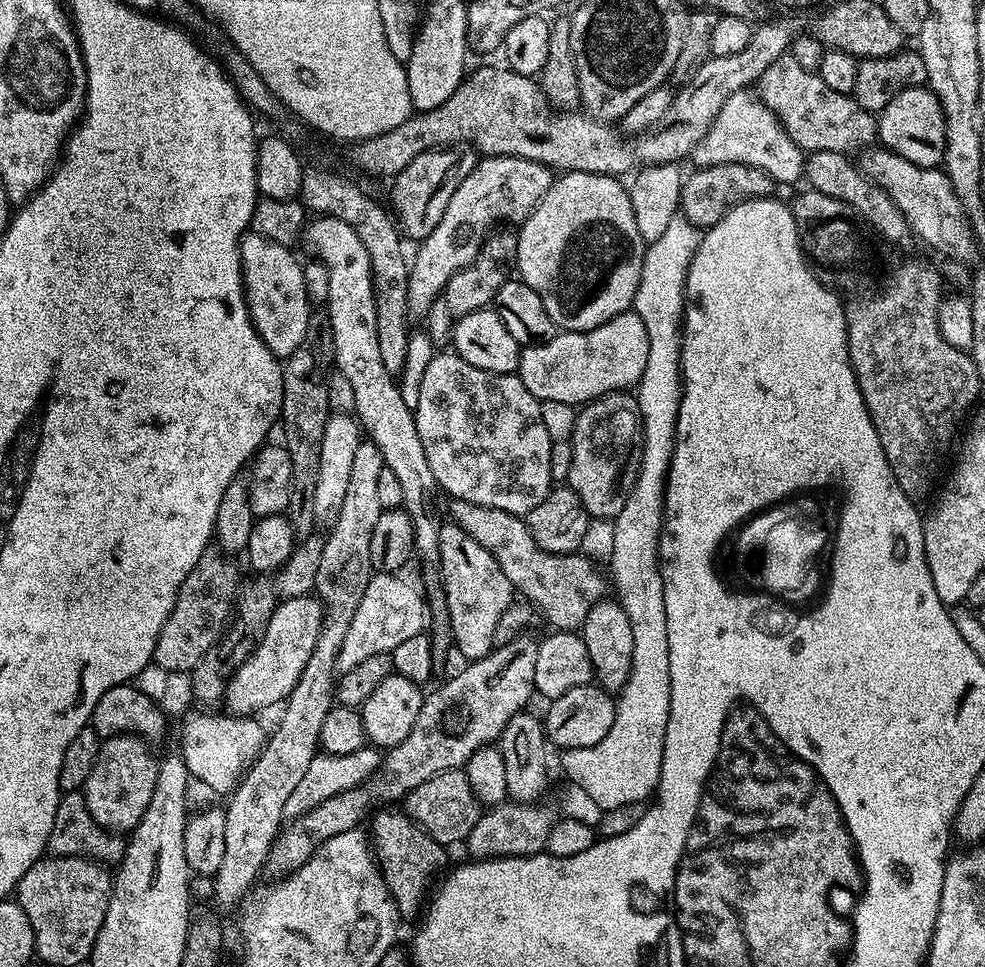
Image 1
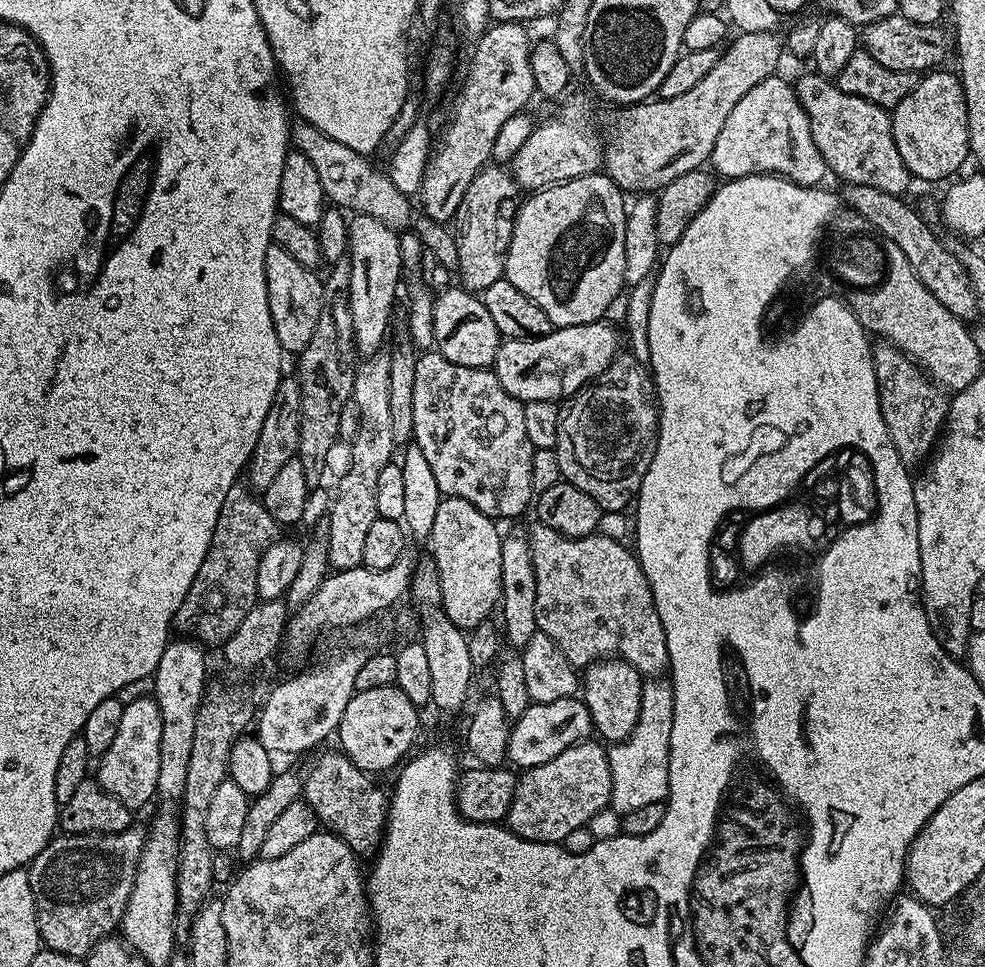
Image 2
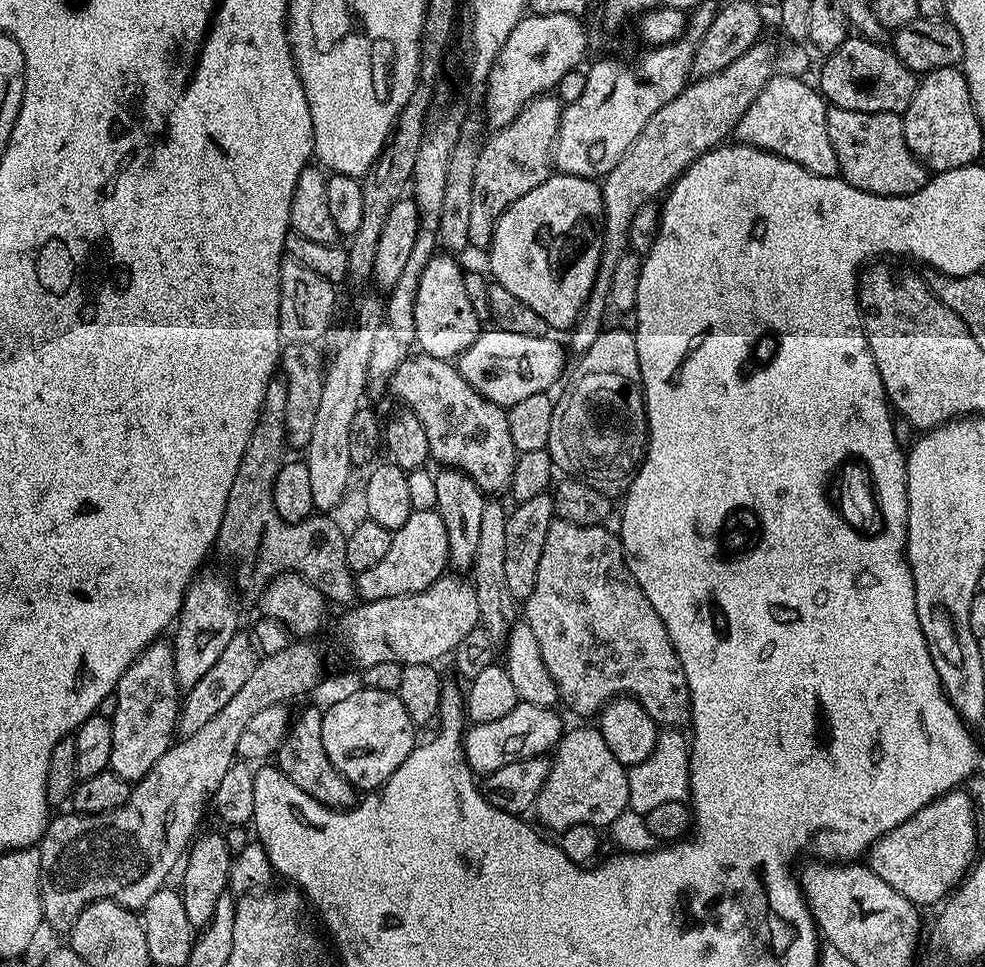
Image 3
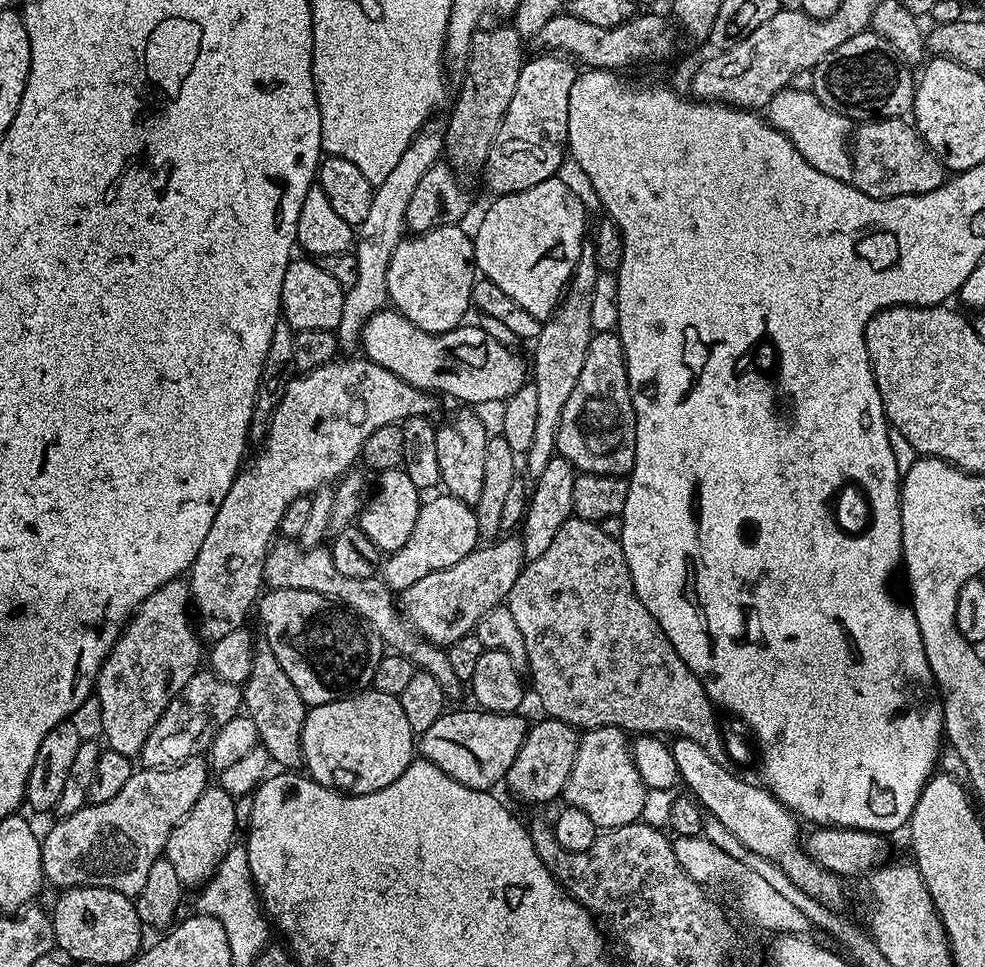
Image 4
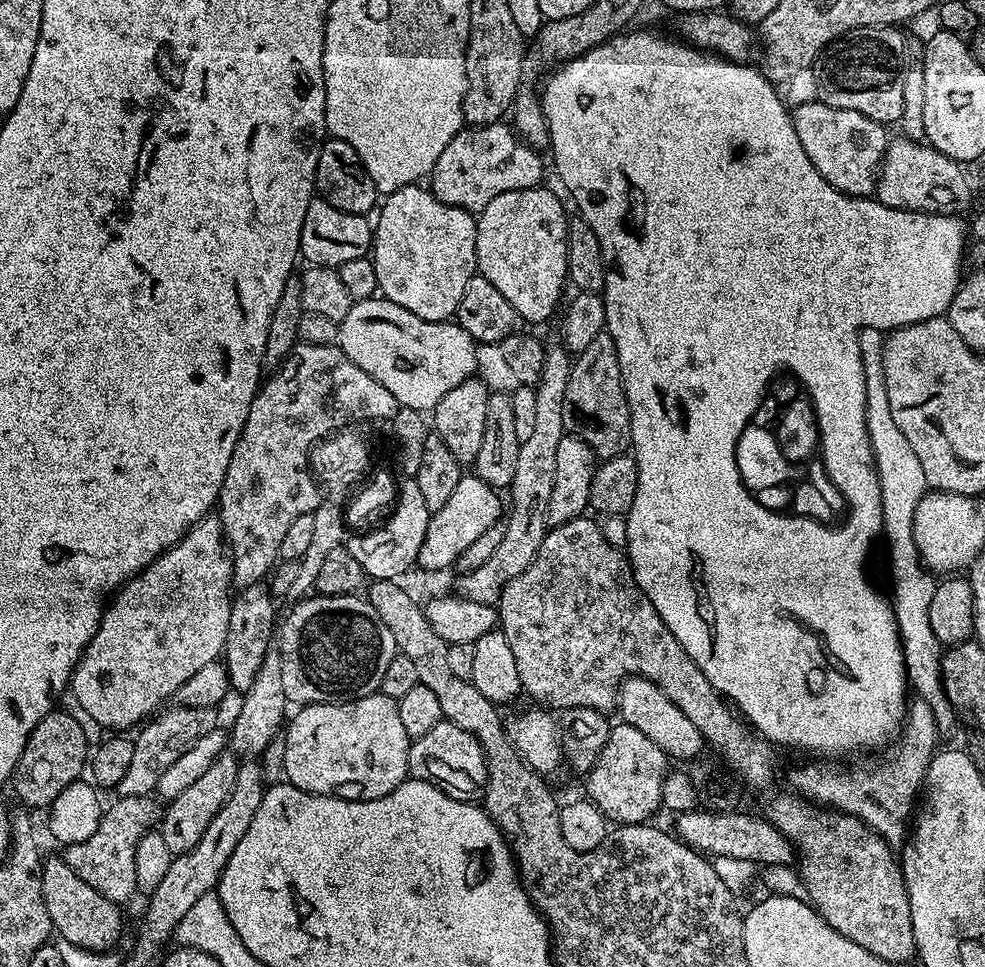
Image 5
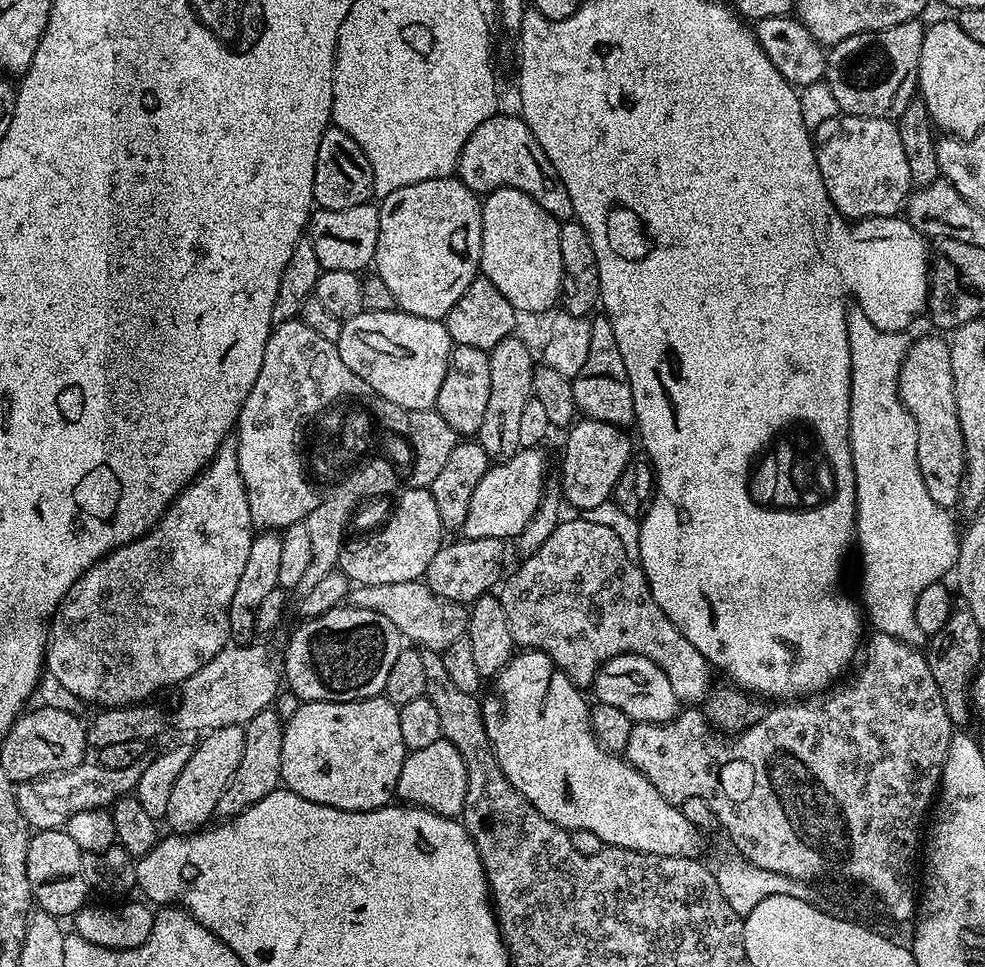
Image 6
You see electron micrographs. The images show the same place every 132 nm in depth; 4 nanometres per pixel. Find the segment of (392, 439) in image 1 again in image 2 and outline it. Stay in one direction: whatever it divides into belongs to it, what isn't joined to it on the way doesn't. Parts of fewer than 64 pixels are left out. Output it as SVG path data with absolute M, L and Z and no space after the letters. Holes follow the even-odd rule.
M359 214L348 220L348 255L350 266L350 310L356 331L356 350L367 358L381 351L388 323L392 320L392 307L396 304L396 287L402 277L400 237L390 226Z

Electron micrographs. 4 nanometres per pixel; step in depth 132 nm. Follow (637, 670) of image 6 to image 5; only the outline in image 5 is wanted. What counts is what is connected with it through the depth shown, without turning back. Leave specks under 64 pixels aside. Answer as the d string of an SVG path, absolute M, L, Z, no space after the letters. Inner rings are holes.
M630 676L620 685L619 712L619 719L623 723L634 726L634 730L642 730L642 734L646 734L646 738L650 738L650 742L654 742L654 746L661 748L673 761L695 761L701 755L700 748L705 747L698 726L694 726L694 722L690 722L690 718L686 718L686 714L682 714L682 710L678 710L674 702L670 702L668 695L645 676Z

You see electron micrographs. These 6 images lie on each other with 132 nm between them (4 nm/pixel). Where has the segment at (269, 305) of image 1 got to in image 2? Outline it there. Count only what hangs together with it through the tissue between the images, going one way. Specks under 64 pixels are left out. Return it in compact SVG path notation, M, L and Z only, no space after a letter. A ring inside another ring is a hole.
M271 247L266 250L266 294L270 298L270 318L274 318L274 330L285 353L298 354L310 342L318 314L324 301L323 279L311 268L302 266L286 250Z

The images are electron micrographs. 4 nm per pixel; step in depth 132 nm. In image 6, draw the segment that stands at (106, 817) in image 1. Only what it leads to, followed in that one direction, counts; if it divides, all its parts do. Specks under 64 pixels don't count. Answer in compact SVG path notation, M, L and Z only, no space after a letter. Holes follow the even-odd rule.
M225 442L221 444L219 452L208 465L197 474L192 483L187 484L183 490L172 499L163 516L148 529L144 536L137 540L131 540L129 544L114 549L95 564L89 566L74 582L72 589L66 594L66 598L56 609L50 625L50 635L46 649L46 670L62 682L66 690L77 696L78 699L89 705L100 704L104 708L118 708L121 706L136 706L147 696L160 692L163 688L175 689L189 680L210 658L214 658L224 648L229 647L230 633L230 598L234 598L234 589L238 587L238 578L246 566L246 557L250 554L254 525L250 518L250 502L246 498L246 486L242 482L242 474L238 470L238 458L236 457L235 443Z

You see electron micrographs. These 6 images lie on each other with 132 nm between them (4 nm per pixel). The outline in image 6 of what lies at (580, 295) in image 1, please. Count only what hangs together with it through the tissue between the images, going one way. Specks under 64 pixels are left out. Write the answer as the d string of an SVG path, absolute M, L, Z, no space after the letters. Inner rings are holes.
M500 188L497 192L487 193L483 197L480 213L482 275L498 286L502 298L506 298L506 302L510 302L517 313L555 309L560 300L560 283L564 277L562 249L558 247L561 221L538 206L532 196L513 188Z

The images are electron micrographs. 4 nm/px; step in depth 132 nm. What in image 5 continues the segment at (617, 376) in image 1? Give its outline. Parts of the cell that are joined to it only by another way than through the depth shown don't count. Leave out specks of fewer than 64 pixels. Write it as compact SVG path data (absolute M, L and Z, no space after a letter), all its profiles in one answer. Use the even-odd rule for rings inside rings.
M383 298L371 300L358 300L352 305L352 315L339 321L340 339L338 347L354 362L354 366L362 366L370 378L378 378L390 394L394 394L397 405L400 408L413 408L421 414L435 409L438 402L454 386L458 386L464 380L471 380L476 372L476 341L462 330L455 322L441 322L439 320L423 320L418 314L410 314L402 306Z

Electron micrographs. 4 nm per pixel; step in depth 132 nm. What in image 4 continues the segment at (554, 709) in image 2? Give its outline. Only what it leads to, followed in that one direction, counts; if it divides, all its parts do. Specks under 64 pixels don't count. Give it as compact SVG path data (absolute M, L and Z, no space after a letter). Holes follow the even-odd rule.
M446 710L442 713L438 722L430 726L430 730L419 733L418 752L423 759L438 766L438 770L462 782L462 786L487 792L495 789L495 784L507 777L514 758L518 758L518 750L526 738L530 724L520 714L471 711Z

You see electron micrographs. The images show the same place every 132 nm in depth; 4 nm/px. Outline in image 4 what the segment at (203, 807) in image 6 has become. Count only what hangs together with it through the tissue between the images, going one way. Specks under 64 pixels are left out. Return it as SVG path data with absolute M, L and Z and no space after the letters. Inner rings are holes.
M209 786L194 802L192 809L174 826L170 838L164 847L163 859L174 866L178 873L181 885L197 884L203 886L212 879L216 873L216 867L222 862L222 858L234 847L232 840L236 836L236 804L237 801L226 790L219 786Z

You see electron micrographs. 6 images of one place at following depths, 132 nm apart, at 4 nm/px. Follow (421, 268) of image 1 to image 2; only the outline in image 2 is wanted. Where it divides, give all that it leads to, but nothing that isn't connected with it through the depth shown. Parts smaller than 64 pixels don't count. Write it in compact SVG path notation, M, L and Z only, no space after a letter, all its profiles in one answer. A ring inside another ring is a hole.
M568 112L533 127L510 161L510 171L517 185L527 190L549 188L563 180L591 176L601 168L602 140L596 137L594 129L588 128L588 120L580 112Z

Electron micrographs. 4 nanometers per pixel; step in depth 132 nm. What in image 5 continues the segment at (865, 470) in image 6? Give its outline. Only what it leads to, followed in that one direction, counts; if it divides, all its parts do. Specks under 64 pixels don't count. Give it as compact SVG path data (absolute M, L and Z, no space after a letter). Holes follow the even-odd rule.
M863 328L858 338L858 346L862 354L862 366L866 374L866 430L870 434L870 446L874 450L874 462L876 463L876 473L880 479L880 489L882 490L882 540L888 543L888 568L892 571L892 592L890 591L890 603L892 613L898 626L900 635L900 645L904 651L904 668L908 672L908 682L911 691L919 699L930 706L934 714L934 722L940 731L940 740L952 742L959 730L960 724L958 714L952 707L952 703L946 698L942 674L940 673L940 658L942 646L938 638L934 638L934 630L930 627L930 601L934 599L934 590L938 583L937 577L924 567L920 560L918 550L914 546L914 510L918 508L918 502L924 497L924 493L929 491L926 482L926 474L922 474L922 465L918 462L918 454L910 447L910 441L906 434L898 430L894 418L890 415L890 398L886 398L886 378L882 374L882 350L884 349L885 333L878 328Z

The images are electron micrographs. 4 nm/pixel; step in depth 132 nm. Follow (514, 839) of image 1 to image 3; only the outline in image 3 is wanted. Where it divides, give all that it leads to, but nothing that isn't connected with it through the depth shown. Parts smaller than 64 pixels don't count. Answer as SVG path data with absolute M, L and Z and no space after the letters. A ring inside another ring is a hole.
M599 727L572 728L569 732L567 729L554 749L548 766L548 777L546 782L542 782L542 790L536 799L534 816L537 816L546 827L553 828L553 833L556 834L565 832L570 826L583 824L604 830L628 807L628 769L618 762L618 758L614 758L614 754L610 754Z

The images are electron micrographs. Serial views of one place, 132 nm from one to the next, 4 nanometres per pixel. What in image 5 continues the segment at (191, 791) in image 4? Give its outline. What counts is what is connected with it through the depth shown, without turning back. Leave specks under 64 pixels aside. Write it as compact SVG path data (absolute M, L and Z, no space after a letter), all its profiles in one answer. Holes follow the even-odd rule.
M151 795L147 796L121 796L113 799L113 804L108 804L103 809L103 816L98 822L94 834L84 842L67 845L62 855L70 870L86 886L94 886L98 894L110 898L118 905L123 905L132 895L137 895L136 875L134 874L134 850L145 832L157 823L158 808L152 801Z

